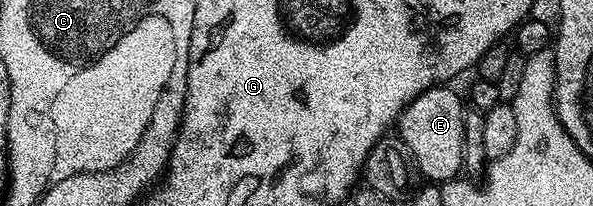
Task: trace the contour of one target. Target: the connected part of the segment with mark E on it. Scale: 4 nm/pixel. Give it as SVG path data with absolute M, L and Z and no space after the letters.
M445 84L433 85L428 91L416 95L403 109L396 122L397 136L408 147L413 164L427 182L453 181L463 172L464 123L467 110L462 101Z

